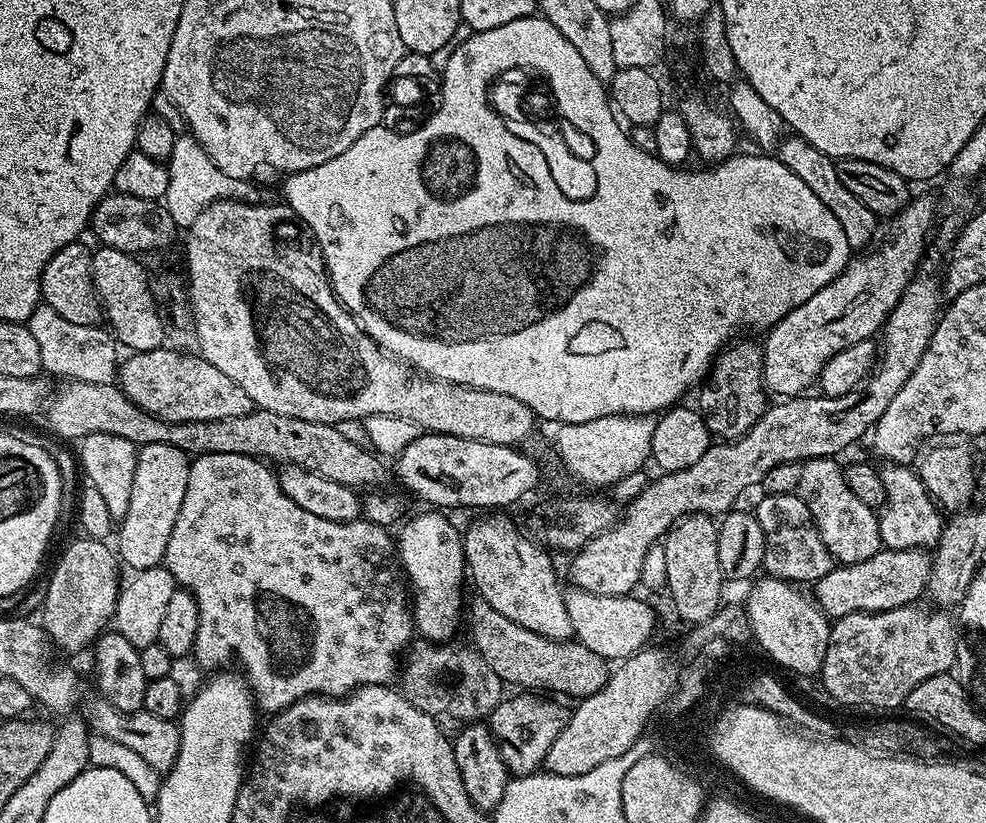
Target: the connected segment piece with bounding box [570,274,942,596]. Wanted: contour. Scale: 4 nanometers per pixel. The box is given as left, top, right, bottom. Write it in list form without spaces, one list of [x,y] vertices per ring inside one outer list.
[[[923,274],[917,275],[912,281],[906,286],[906,290],[902,294],[902,298],[894,306],[894,310],[890,315],[888,315],[888,320],[884,323],[882,329],[882,337],[884,336],[884,341],[881,339],[878,344],[879,360],[875,365],[874,371],[865,379],[864,383],[860,385],[859,388],[850,390],[844,396],[830,396],[827,398],[821,398],[819,395],[812,396],[813,394],[801,394],[799,396],[794,396],[791,398],[781,399],[779,402],[773,403],[765,412],[761,420],[759,420],[745,436],[740,436],[736,440],[729,440],[727,442],[716,442],[707,448],[698,462],[694,462],[692,466],[688,466],[686,469],[678,470],[677,472],[665,472],[658,475],[655,478],[649,479],[646,490],[642,490],[642,494],[638,494],[638,498],[627,501],[625,510],[623,509],[622,515],[617,519],[616,523],[608,529],[607,532],[598,534],[593,540],[581,548],[579,552],[575,553],[571,557],[572,560],[572,578],[570,578],[571,583],[580,587],[584,591],[593,592],[596,595],[606,595],[606,596],[627,596],[633,591],[632,587],[637,587],[640,584],[640,575],[642,574],[642,562],[646,562],[646,554],[650,549],[656,544],[661,543],[664,537],[667,536],[668,531],[673,528],[677,520],[681,520],[684,516],[688,516],[692,512],[701,512],[703,516],[710,516],[713,518],[723,517],[724,513],[733,511],[737,507],[736,499],[743,494],[747,488],[752,488],[755,486],[763,485],[766,474],[770,474],[770,470],[774,470],[774,466],[782,466],[783,464],[794,464],[797,462],[803,462],[806,460],[823,460],[825,458],[836,458],[839,457],[839,452],[843,448],[848,448],[851,446],[855,440],[860,440],[869,435],[875,429],[876,423],[882,418],[882,414],[886,414],[886,406],[890,406],[890,402],[894,402],[894,394],[898,394],[898,390],[902,390],[902,386],[906,386],[906,382],[910,378],[910,374],[914,374],[914,370],[918,366],[918,362],[922,362],[922,354],[926,354],[928,349],[928,340],[934,334],[936,329],[936,322],[938,317],[941,315],[941,307],[936,306],[936,288],[938,292],[938,284],[931,280],[928,276],[923,276]]]

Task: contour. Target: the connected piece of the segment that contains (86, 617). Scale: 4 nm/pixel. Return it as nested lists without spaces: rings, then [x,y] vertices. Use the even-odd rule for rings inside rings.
[[[79,539],[65,546],[44,592],[42,627],[49,641],[64,652],[80,652],[87,644],[89,647],[113,623],[122,585],[117,553],[111,552],[103,540]]]

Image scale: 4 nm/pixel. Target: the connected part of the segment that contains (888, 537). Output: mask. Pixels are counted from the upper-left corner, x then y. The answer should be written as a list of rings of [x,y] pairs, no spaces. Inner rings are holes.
[[[891,462],[885,463],[883,467],[879,469],[880,481],[884,487],[884,503],[878,512],[881,545],[894,550],[928,550],[931,549],[931,544],[932,547],[939,545],[946,520],[936,501],[928,495],[926,486],[920,481],[919,471],[906,464]]]

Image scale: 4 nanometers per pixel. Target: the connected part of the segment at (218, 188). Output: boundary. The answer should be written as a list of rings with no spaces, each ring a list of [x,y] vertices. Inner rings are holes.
[[[190,134],[177,135],[174,150],[168,155],[166,167],[168,189],[162,202],[170,210],[170,216],[174,218],[177,229],[180,230],[188,229],[194,218],[198,218],[198,214],[202,214],[202,210],[206,210],[206,206],[210,206],[216,200],[242,200],[245,204],[258,204],[265,199],[263,190],[256,182],[235,180],[222,174],[222,170],[214,166],[210,154],[206,154],[206,150],[202,150],[200,143]]]

